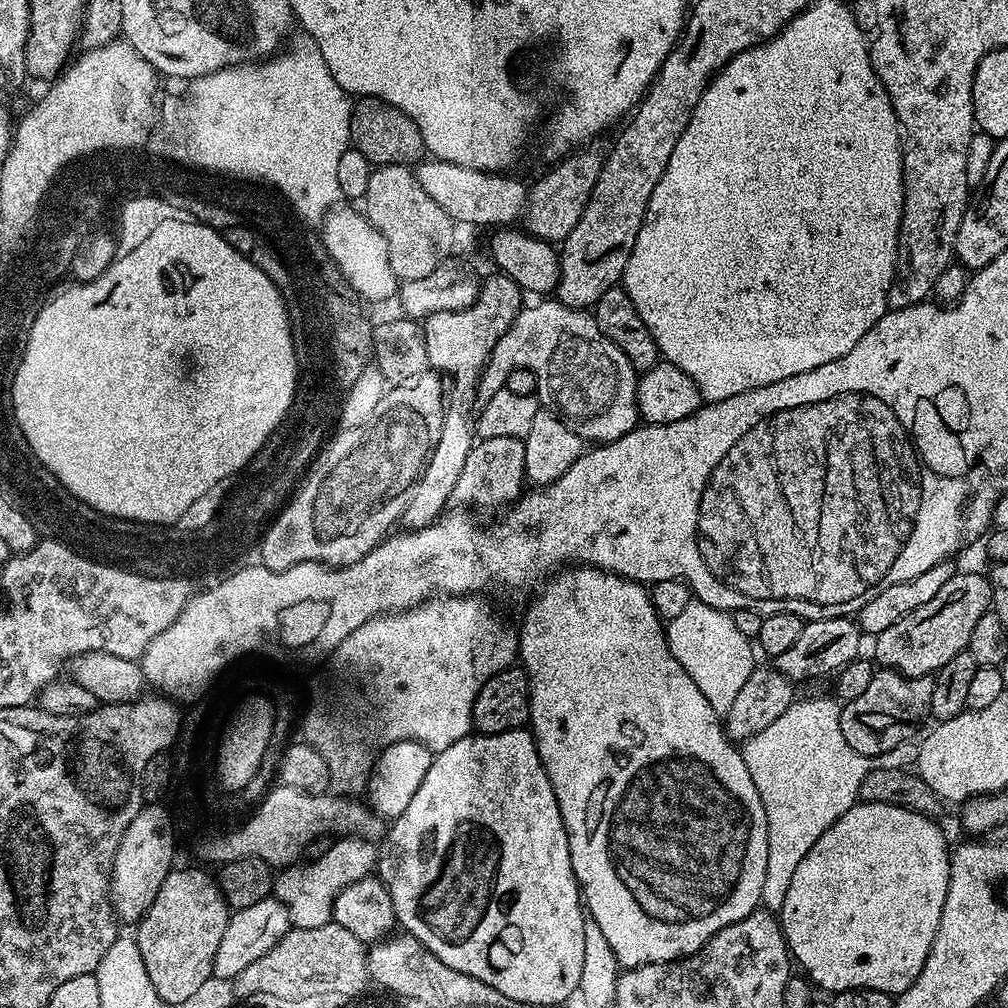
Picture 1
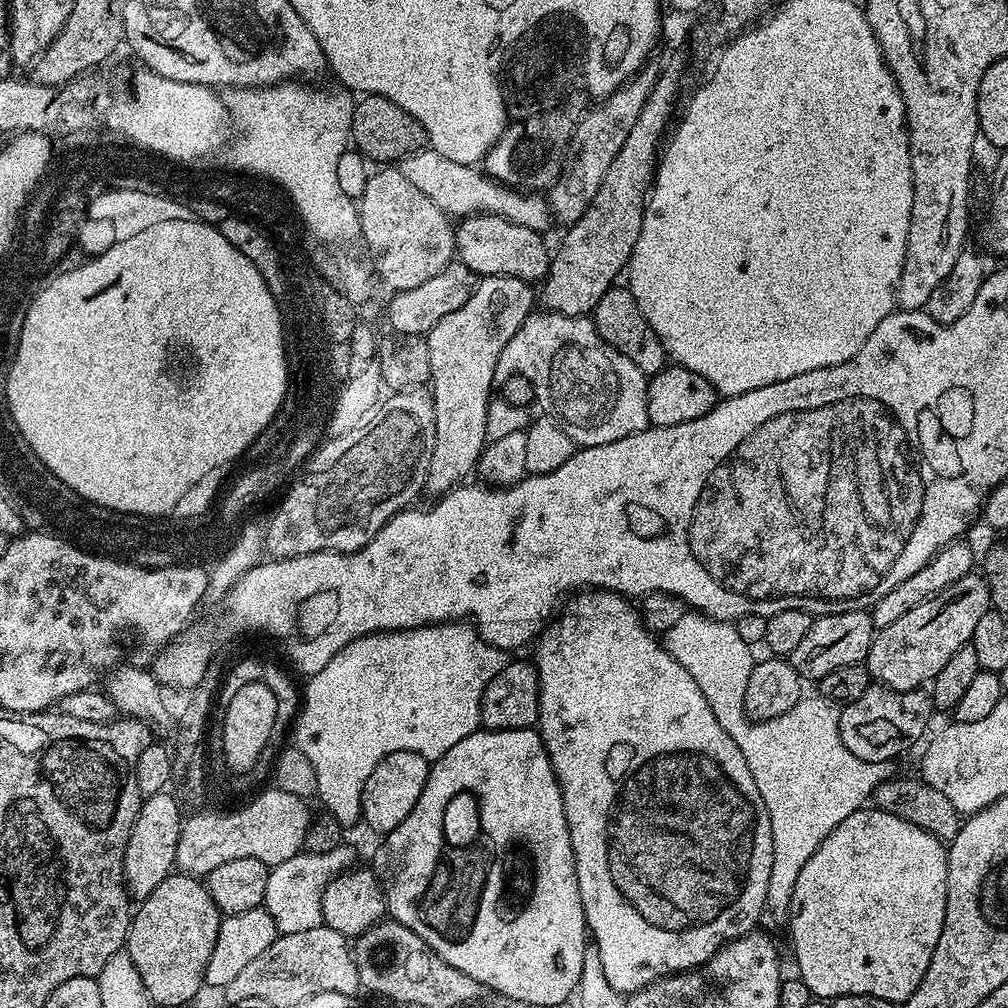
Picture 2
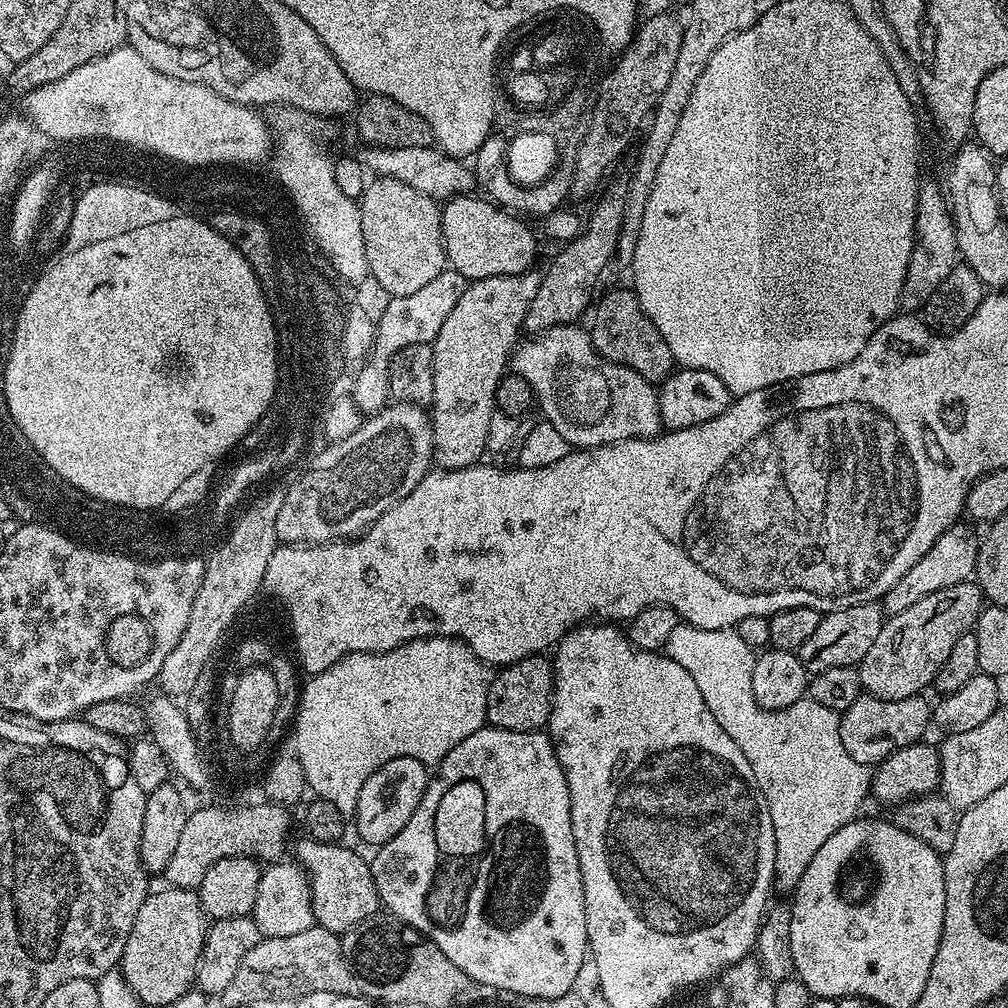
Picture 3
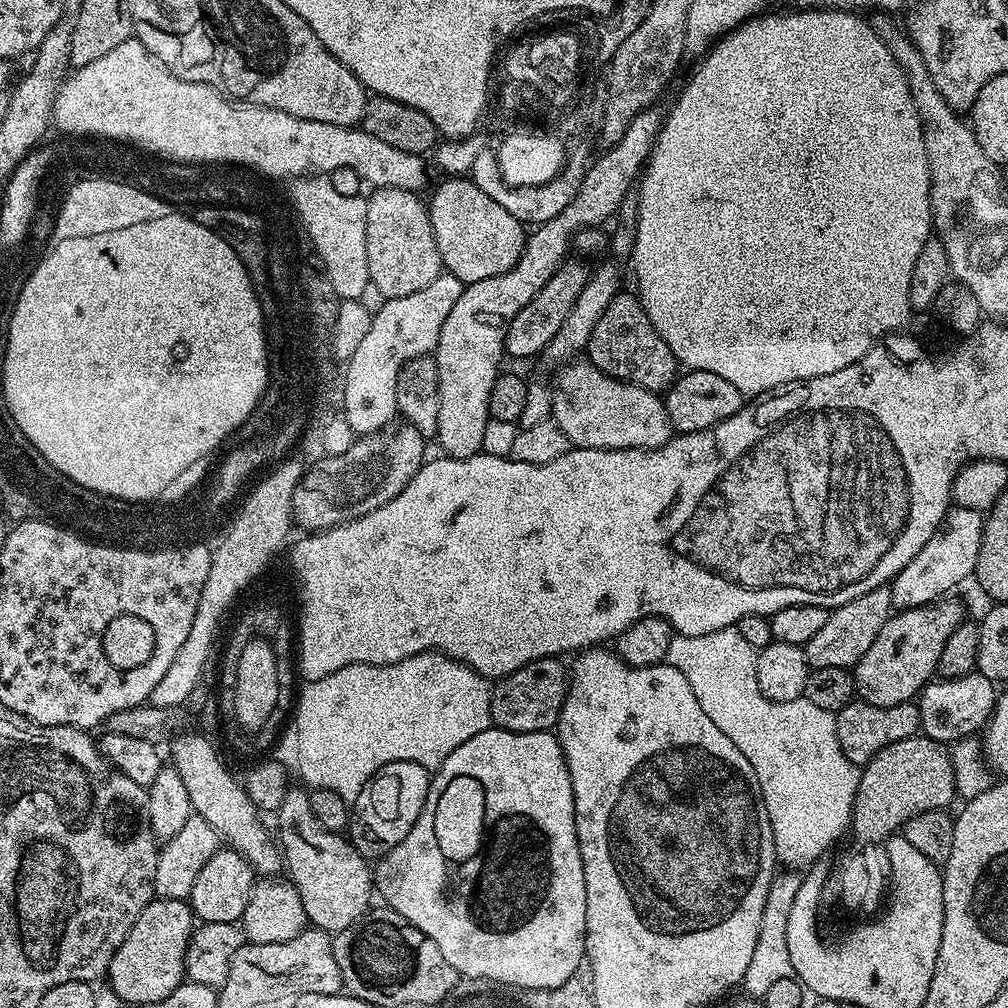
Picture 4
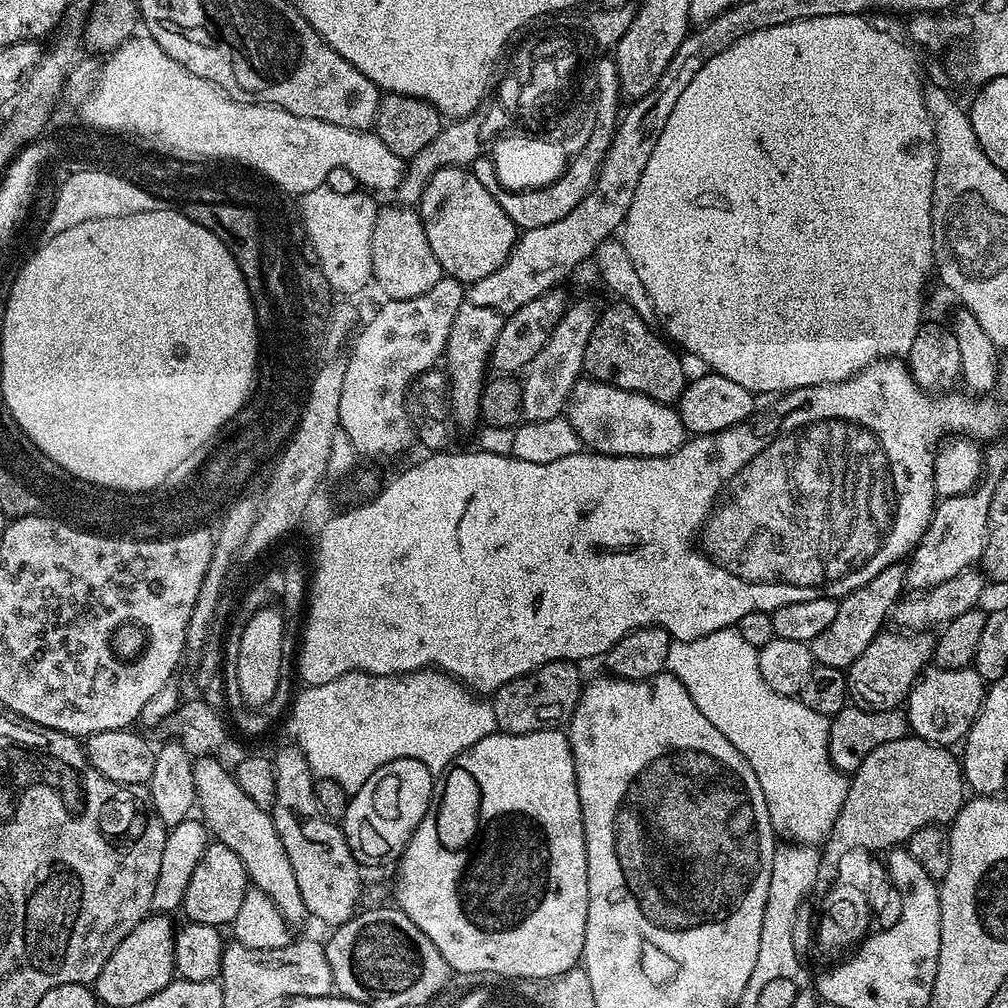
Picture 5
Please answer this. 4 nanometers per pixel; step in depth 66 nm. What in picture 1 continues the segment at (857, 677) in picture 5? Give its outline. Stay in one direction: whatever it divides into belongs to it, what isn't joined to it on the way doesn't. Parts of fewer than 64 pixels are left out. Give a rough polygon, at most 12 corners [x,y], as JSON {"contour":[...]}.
{"contour":[[957,571],[875,633],[875,663],[932,676],[990,611],[987,575]]}

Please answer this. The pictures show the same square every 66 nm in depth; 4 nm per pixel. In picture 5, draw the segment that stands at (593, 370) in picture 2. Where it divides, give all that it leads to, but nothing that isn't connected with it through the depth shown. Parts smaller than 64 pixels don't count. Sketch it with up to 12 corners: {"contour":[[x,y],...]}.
{"contour":[[591,378],[566,417],[605,456],[683,446],[675,407]]}

